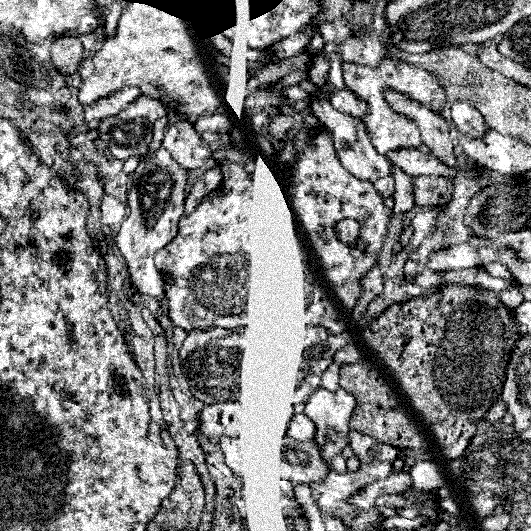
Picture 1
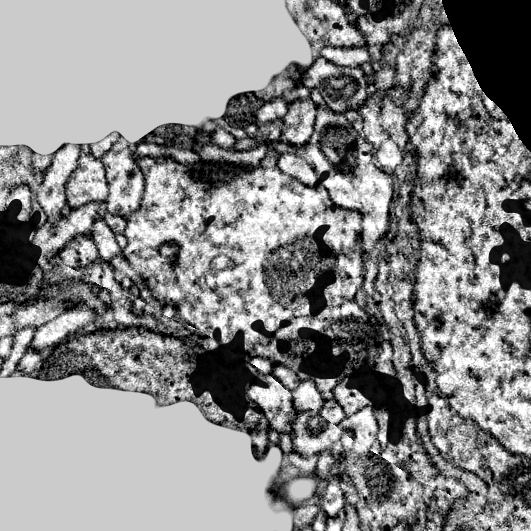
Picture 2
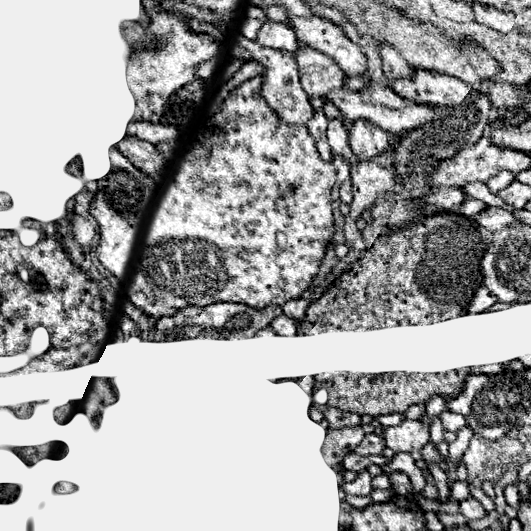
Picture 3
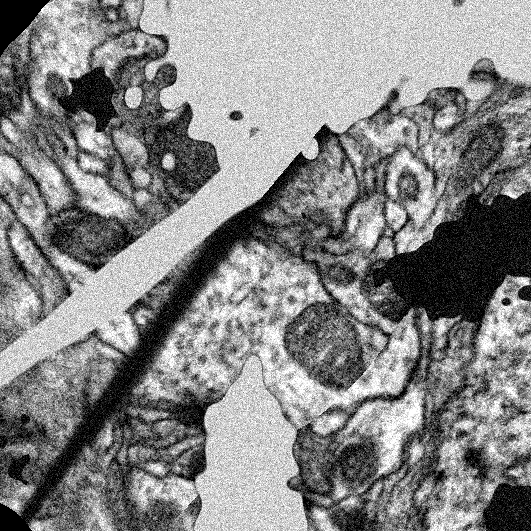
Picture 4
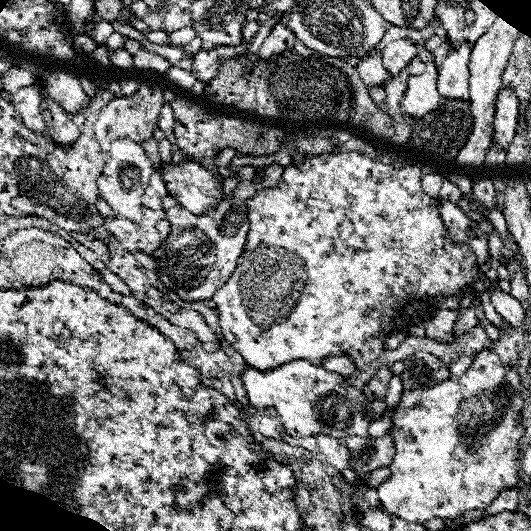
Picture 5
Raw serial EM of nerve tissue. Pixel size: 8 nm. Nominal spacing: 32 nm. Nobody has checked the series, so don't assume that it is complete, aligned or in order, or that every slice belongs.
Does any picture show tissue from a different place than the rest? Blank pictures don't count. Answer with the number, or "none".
none

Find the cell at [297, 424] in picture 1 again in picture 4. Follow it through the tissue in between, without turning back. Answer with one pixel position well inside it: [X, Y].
[396, 216]

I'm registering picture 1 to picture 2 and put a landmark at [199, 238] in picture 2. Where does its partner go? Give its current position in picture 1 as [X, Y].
[315, 230]

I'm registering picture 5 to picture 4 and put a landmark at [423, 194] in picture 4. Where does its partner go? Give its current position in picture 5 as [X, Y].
[116, 196]

